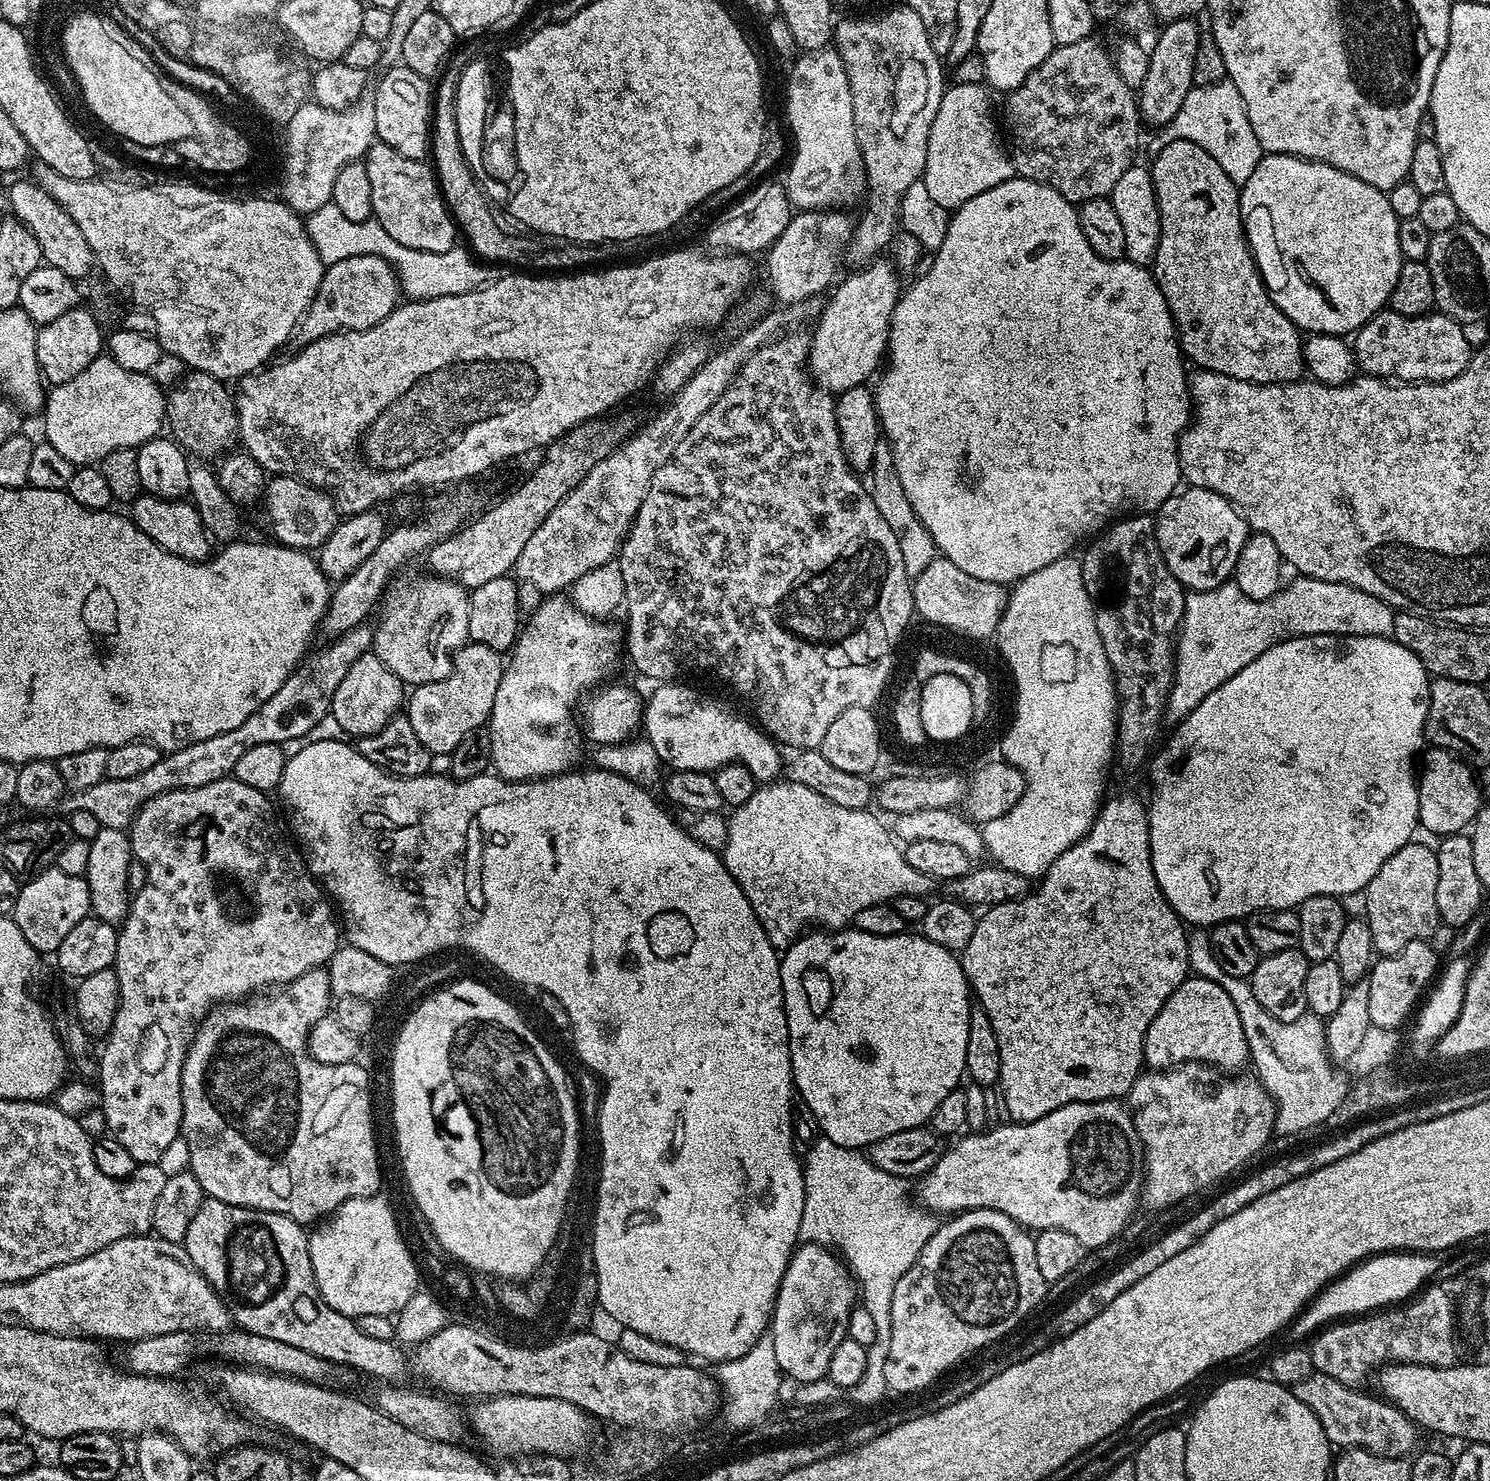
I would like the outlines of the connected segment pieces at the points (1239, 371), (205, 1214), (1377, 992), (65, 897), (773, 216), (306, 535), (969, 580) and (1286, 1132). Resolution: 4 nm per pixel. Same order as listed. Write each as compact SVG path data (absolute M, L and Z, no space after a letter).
M1169 139L1168 145L1156 156L1156 161L1150 164L1154 190L1156 191L1156 201L1160 211L1160 241L1154 261L1154 275L1162 294L1168 303L1168 309L1172 311L1172 318L1176 321L1176 334L1180 337L1181 353L1189 361L1192 360L1200 368L1209 368L1211 372L1226 374L1230 378L1245 380L1251 384L1290 384L1299 381L1305 375L1304 366L1304 346L1302 343L1301 329L1292 323L1282 310L1270 299L1268 292L1264 288L1264 279L1256 269L1256 259L1252 257L1252 251L1248 248L1248 238L1244 231L1244 224L1240 221L1240 190L1238 185L1228 177L1226 170L1202 150L1202 146L1194 146L1194 142L1185 140Z
M211 1198L205 1199L204 1203L200 1205L198 1214L194 1214L194 1222L190 1222L190 1230L186 1230L186 1238L184 1239L183 1247L188 1251L188 1256L192 1259L192 1265L201 1272L206 1278L206 1282L213 1290L220 1295L220 1299L224 1301L228 1306L228 1313L232 1315L232 1323L237 1329L245 1332L253 1332L259 1336L265 1336L266 1338L274 1338L274 1342L286 1342L286 1346L298 1346L298 1350L306 1350L306 1354L314 1354L318 1358L327 1360L329 1364L333 1366L339 1366L339 1364L345 1364L348 1368L357 1368L360 1372L366 1372L370 1376L392 1376L400 1368L400 1363L405 1363L406 1356L403 1356L399 1352L401 1349L397 1347L392 1340L379 1340L378 1338L369 1338L368 1335L362 1334L362 1330L358 1330L355 1319L351 1316L343 1316L338 1310L334 1310L327 1304L322 1298L322 1294L318 1290L316 1285L316 1279L314 1278L314 1270L312 1269L312 1263L310 1262L310 1250L308 1249L308 1237L309 1233L298 1223L297 1220L292 1220L288 1216L282 1218L274 1218L274 1212L264 1212L264 1218L262 1214L260 1220L270 1226L270 1232L272 1232L272 1238L268 1240L224 1240L228 1236L228 1232L232 1230L232 1226L240 1220L248 1220L252 1218L252 1214L242 1214L240 1212L232 1212L232 1204L227 1204L221 1200L214 1200Z
M1426 940L1410 942L1410 946L1406 946L1393 956L1380 956L1373 963L1372 970L1366 977L1370 988L1370 1025L1403 1029L1403 1024L1407 1020L1407 1024L1409 1023L1414 1009L1421 1003L1426 989L1437 975L1436 960L1438 960L1438 954L1433 950L1431 943Z
M53 866L47 872L37 872L19 885L17 902L10 916L37 953L54 954L73 926L78 926L82 918L90 915L90 909L91 896L85 877L62 874Z
M761 183L755 190L749 191L735 205L735 208L737 208L733 216L728 216L725 220L720 221L717 219L707 229L707 232L709 231L708 244L712 247L709 249L713 253L753 254L752 252L760 251L760 253L763 253L765 250L771 248L772 243L784 233L786 226L792 221L794 207L791 201L788 200L787 190L783 183L768 183Z
M273 475L263 489L262 503L268 524L285 548L316 550L330 538L338 523L338 505L331 495L295 476Z
M943 558L932 560L930 566L926 566L926 570L922 570L922 574L914 577L911 586L912 607L919 619L921 616L928 624L937 624L938 627L945 628L948 632L957 632L958 635L969 636L972 640L984 640L987 636L988 639L995 637L996 627L1002 618L1005 606L1008 605L1010 595L1009 589L1005 585L974 578L974 574L966 574L966 570L954 566L954 562Z
M1196 930L1189 935L1188 967L1195 975L1218 982L1218 986L1230 994L1230 1002L1234 1002L1234 1010L1238 1010L1238 1018L1242 1018L1248 1054L1251 1063L1256 1063L1255 1073L1276 1101L1275 1131L1279 1135L1281 1132L1284 1136L1292 1136L1295 1132L1304 1132L1307 1128L1316 1128L1327 1122L1344 1100L1350 1084L1344 1081L1342 1073L1332 1069L1334 1064L1328 1055L1324 1033L1325 1021L1321 1017L1306 1014L1294 1022L1278 1022L1278 1018L1266 1014L1258 998L1254 998L1251 983L1245 978L1234 978L1234 974L1226 974L1226 970L1218 966L1207 931Z

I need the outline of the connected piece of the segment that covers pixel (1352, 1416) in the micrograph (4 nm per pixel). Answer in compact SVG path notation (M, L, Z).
M1315 1370L1306 1378L1302 1378L1302 1382L1295 1384L1294 1391L1302 1403L1314 1410L1314 1418L1322 1422L1326 1438L1337 1449L1365 1448L1366 1451L1376 1452L1379 1456L1397 1458L1407 1457L1407 1452L1417 1451L1417 1425L1396 1405L1385 1402L1379 1395L1363 1396L1353 1385L1343 1384L1338 1382L1338 1378L1330 1378L1325 1372Z

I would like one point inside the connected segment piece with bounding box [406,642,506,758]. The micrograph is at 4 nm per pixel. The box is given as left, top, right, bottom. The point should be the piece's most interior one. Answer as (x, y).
(442, 714)

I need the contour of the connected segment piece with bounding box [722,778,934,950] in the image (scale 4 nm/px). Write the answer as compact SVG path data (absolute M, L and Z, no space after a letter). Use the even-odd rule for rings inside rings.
M787 778L781 779L779 782L768 782L757 787L756 792L750 794L750 798L746 798L746 802L735 805L731 812L727 817L728 833L726 834L726 844L722 853L724 865L746 894L754 914L760 919L760 925L764 927L770 942L778 950L787 949L789 944L793 944L795 940L800 939L801 936L805 935L806 930L811 929L813 926L823 926L828 930L840 930L851 925L854 914L858 914L858 910L863 910L866 906L891 902L897 896L927 897L929 895L928 891L934 888L933 880L926 878L926 874L918 874L918 870L914 870L914 866L910 866L910 862L906 862L901 845L894 839L893 833L889 831L886 824L884 826L883 822L879 820L878 817L880 816L875 811L838 806L838 802L830 802L830 798L822 798L822 794L810 790L810 786L796 784L793 780Z

